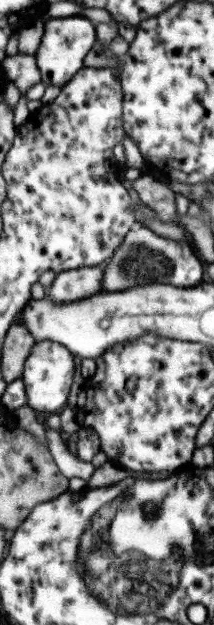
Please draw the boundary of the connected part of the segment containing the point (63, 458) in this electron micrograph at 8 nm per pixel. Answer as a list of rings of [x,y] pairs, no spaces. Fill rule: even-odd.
[[[46,428],[45,437],[47,439],[48,452],[59,469],[59,473],[67,479],[78,477],[87,482],[95,470],[90,462],[79,462],[73,454],[72,449],[66,441],[60,437],[61,429],[49,430]]]

